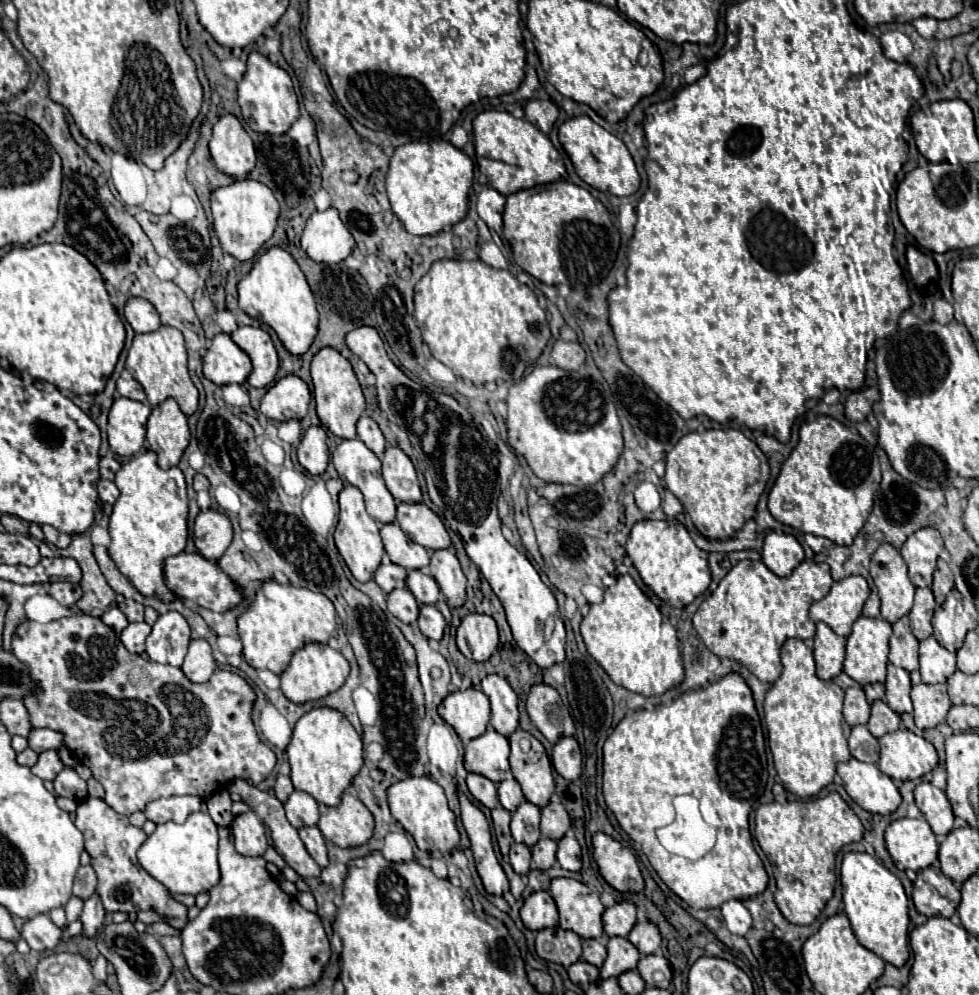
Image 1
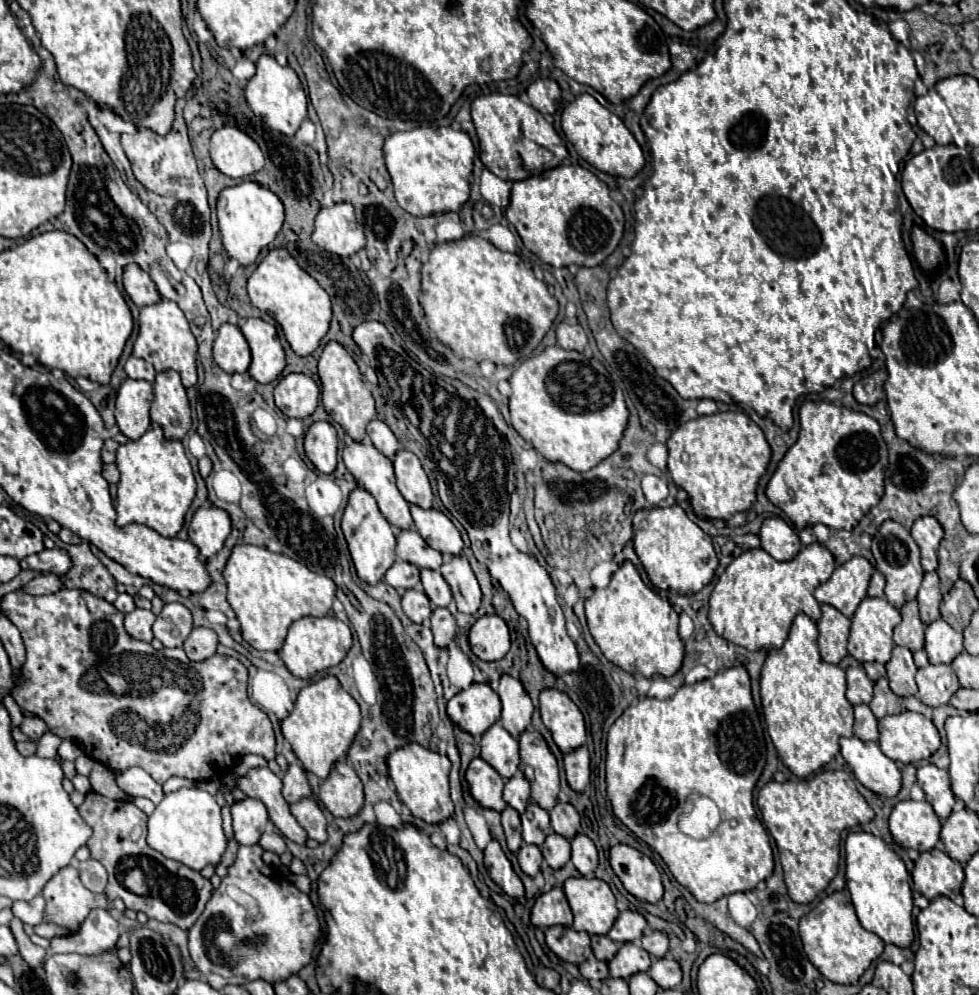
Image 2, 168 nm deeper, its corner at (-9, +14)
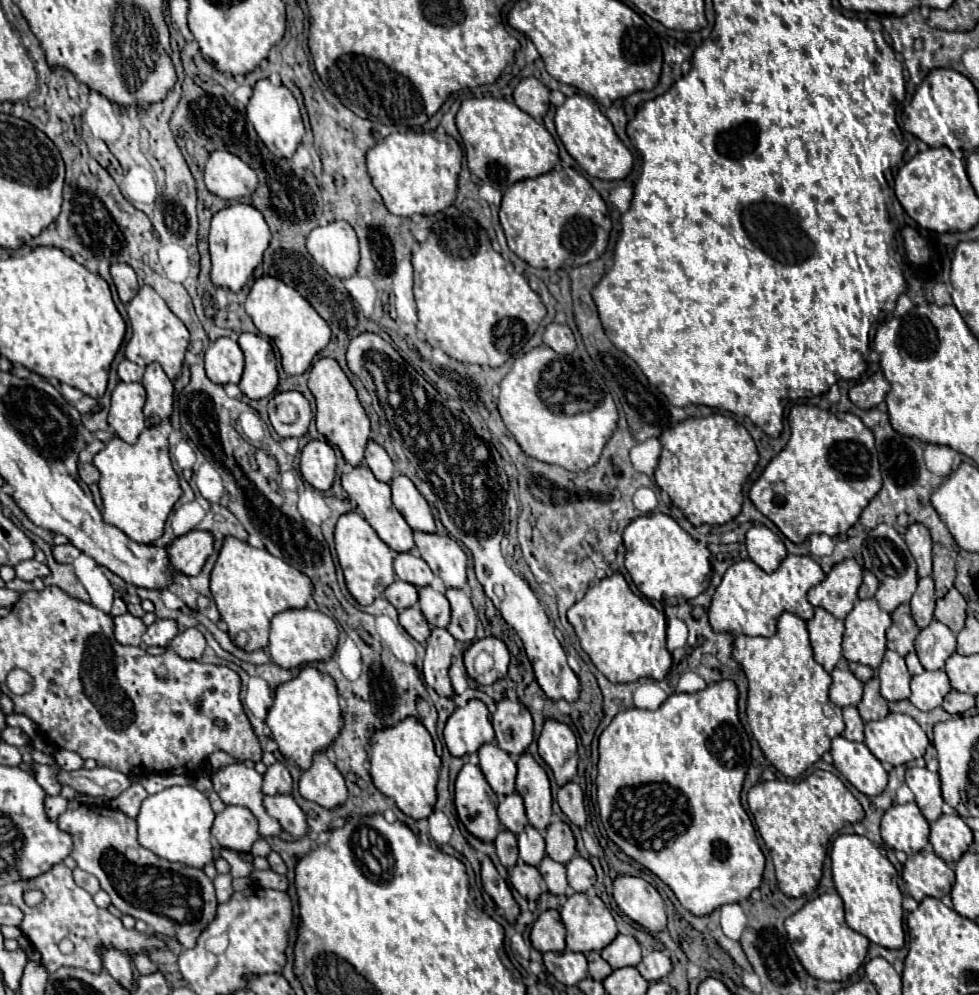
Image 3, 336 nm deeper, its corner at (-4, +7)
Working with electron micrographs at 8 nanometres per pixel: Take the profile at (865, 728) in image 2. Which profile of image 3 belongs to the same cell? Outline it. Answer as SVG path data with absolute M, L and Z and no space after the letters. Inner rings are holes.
M844 707L844 723L846 723L846 729L844 729L844 737L848 741L858 741L862 743L864 741L864 721L858 713L856 707Z

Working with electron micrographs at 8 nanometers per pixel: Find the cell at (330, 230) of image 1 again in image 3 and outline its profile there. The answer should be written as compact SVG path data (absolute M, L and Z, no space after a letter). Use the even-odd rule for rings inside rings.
M332 221L326 227L312 229L306 249L334 277L346 279L356 273L360 261L358 237L346 221Z

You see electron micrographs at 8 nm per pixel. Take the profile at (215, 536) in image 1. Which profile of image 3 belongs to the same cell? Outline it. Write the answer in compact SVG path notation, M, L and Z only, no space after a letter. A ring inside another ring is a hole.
M192 529L184 537L178 537L170 543L168 553L172 567L186 575L198 575L206 559L214 551L214 535L210 531Z

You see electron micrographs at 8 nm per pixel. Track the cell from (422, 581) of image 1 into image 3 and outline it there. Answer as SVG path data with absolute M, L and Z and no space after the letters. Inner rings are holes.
M420 587L418 603L430 627L446 627L450 623L450 603L444 593L434 591L432 587Z

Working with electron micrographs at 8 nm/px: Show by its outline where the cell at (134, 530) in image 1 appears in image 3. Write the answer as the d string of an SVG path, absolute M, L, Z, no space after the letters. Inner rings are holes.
M146 427L134 445L114 437L94 457L94 465L102 475L98 481L104 501L102 517L108 525L124 531L132 541L154 543L162 537L166 519L174 509L174 503L182 497L182 487L172 469L168 447L168 437L160 429Z

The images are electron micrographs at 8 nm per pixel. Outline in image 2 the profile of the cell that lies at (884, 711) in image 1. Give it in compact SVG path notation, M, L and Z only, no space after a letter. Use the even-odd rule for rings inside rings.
M879 678L875 682L875 694L873 694L873 700L869 702L869 708L875 714L875 718L883 718L883 716L889 716L889 714L903 712L899 696L891 692L887 678Z

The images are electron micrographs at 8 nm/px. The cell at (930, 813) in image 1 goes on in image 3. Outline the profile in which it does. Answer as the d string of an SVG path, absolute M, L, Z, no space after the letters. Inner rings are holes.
M910 767L906 771L906 785L916 795L916 805L920 807L928 823L936 821L942 815L942 805L944 805L938 773L928 771L926 767Z

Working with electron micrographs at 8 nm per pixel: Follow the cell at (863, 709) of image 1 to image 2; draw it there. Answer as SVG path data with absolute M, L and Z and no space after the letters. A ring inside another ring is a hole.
M861 666L847 668L847 700L855 704L869 704L873 698L873 680L865 674Z

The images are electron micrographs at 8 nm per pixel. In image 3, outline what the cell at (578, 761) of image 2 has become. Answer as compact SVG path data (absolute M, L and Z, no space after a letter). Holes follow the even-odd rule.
M570 781L560 787L558 791L558 805L568 815L572 823L578 827L584 827L586 823L586 811L584 811L584 795L576 781Z

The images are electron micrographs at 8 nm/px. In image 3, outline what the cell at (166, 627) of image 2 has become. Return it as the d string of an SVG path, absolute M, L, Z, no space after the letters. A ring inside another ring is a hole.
M156 619L142 635L148 647L166 647L178 635L178 623L174 619Z

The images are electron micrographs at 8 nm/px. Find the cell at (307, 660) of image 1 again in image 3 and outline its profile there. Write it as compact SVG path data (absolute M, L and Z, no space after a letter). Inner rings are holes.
M308 607L306 609L288 609L288 611L278 613L272 619L268 651L270 651L270 657L276 665L290 671L300 665L306 665L306 663L330 661L332 655L336 653L338 637L340 637L340 631L338 631L332 617L328 617L320 611L312 611Z

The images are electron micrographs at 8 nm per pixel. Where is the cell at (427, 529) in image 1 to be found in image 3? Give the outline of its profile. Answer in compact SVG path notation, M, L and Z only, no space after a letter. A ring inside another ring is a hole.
M414 531L414 541L420 557L444 581L446 587L466 585L466 555L452 537Z

